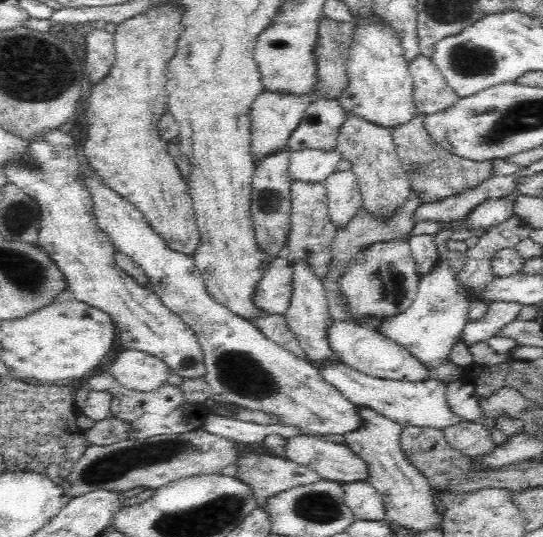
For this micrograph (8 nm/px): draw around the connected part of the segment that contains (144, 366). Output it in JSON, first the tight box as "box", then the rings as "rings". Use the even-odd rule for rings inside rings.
{"box":[110,350,171,393],"rings":[[[125,350],[111,364],[110,373],[124,388],[141,393],[155,391],[167,383],[171,370],[163,360],[147,352]]]}

